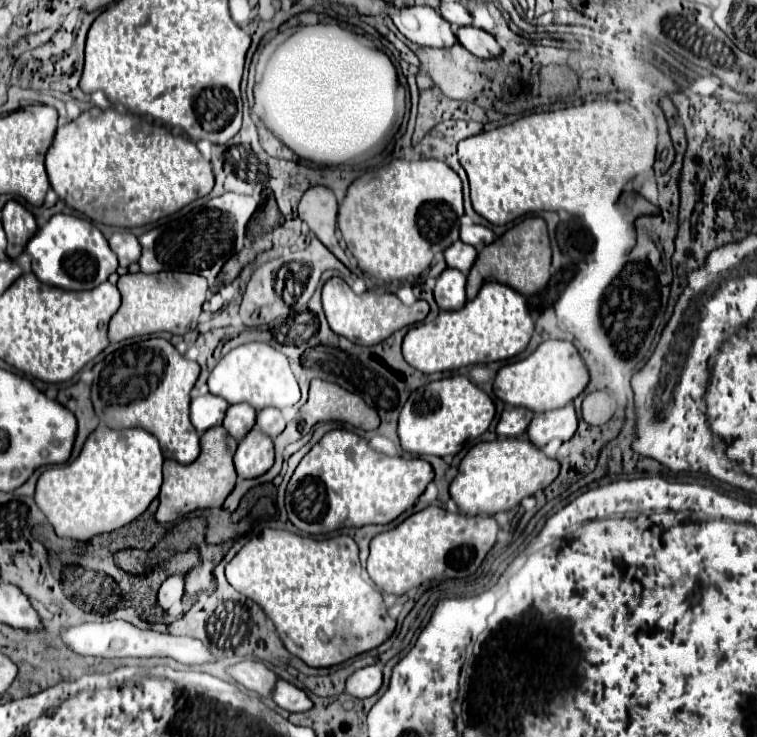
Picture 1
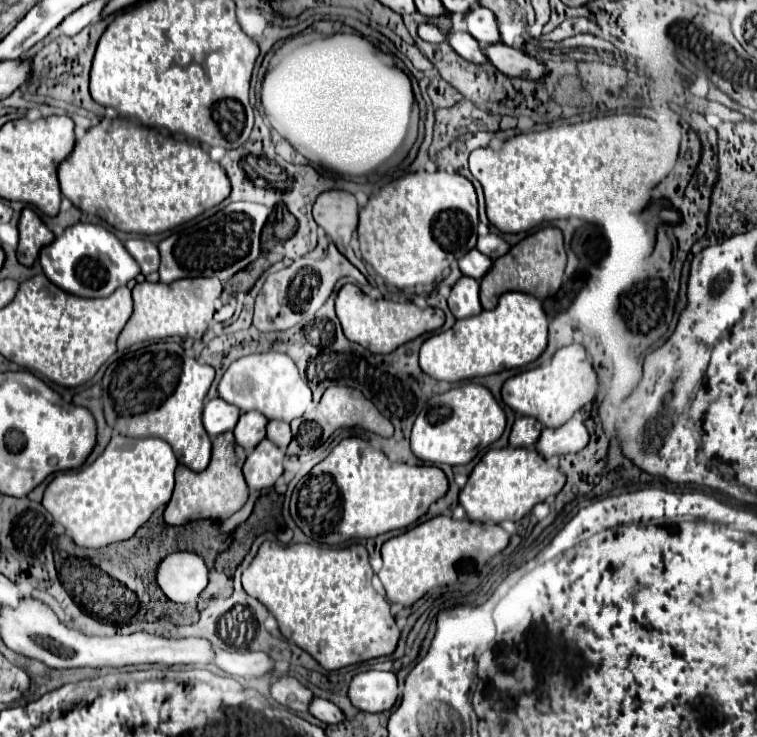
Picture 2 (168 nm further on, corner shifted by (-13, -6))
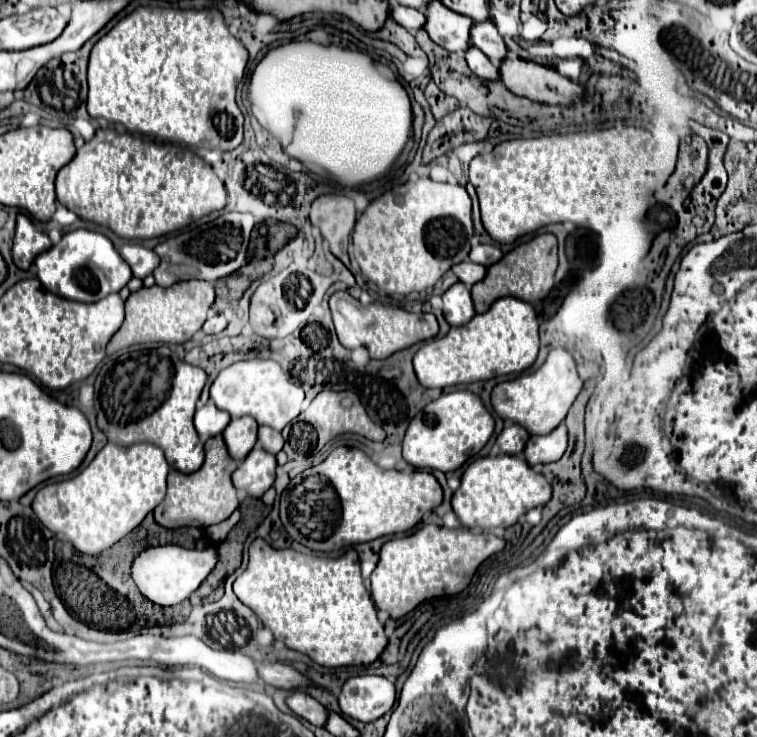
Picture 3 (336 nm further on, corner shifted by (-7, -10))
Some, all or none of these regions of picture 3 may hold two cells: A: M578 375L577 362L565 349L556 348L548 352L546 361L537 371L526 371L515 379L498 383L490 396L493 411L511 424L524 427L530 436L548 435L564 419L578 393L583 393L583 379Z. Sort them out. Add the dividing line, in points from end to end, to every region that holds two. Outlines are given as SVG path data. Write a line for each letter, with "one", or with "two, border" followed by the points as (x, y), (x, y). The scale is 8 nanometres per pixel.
A: one

